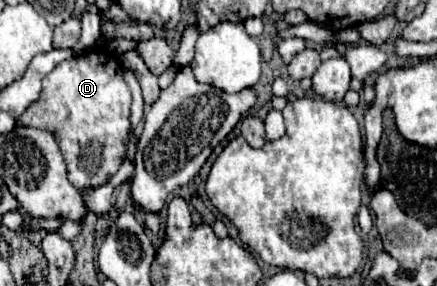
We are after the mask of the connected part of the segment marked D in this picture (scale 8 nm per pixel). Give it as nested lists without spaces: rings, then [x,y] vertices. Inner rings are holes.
[[[88,50],[80,56],[62,62],[44,78],[40,98],[26,108],[26,112],[18,118],[16,124],[48,130],[62,150],[68,168],[68,180],[78,190],[88,190],[104,186],[118,172],[123,162],[130,130],[130,104],[132,94],[122,78],[122,66],[116,62],[116,58],[104,50]]]

